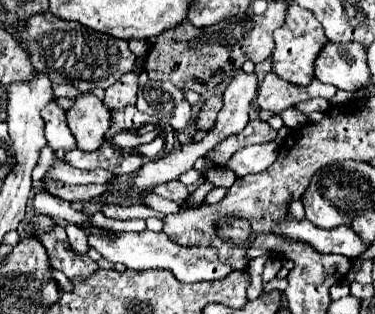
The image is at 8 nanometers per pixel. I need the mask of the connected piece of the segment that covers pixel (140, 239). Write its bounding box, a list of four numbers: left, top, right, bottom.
[88,233,234,283]

